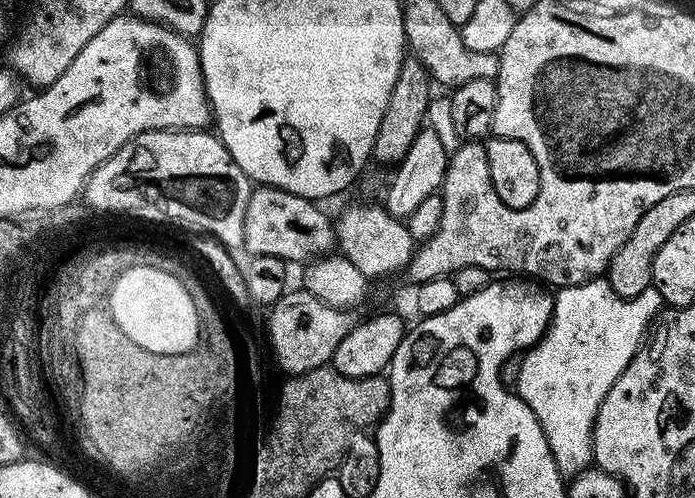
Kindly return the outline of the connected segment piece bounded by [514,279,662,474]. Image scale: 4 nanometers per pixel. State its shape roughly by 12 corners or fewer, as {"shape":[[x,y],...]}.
{"shape":[[603,279],[555,293],[514,391],[561,473],[661,308]]}

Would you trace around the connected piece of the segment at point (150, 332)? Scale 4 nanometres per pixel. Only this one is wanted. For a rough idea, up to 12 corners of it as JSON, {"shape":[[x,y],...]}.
{"shape":[[134,266],[106,308],[138,346],[191,353],[198,312],[175,271]]}

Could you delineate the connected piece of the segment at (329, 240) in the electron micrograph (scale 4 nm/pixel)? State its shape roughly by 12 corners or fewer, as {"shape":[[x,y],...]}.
{"shape":[[253,187],[243,220],[252,256],[309,261],[335,249],[313,200]]}

